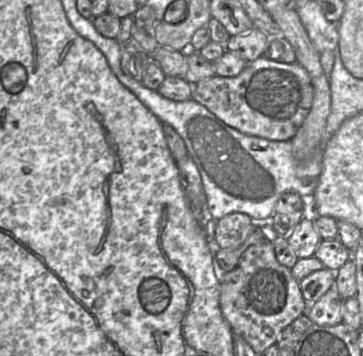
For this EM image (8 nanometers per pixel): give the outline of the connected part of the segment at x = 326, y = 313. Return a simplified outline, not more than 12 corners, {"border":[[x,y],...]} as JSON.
{"border":[[334,284],[305,315],[320,326],[342,323],[343,303]]}

